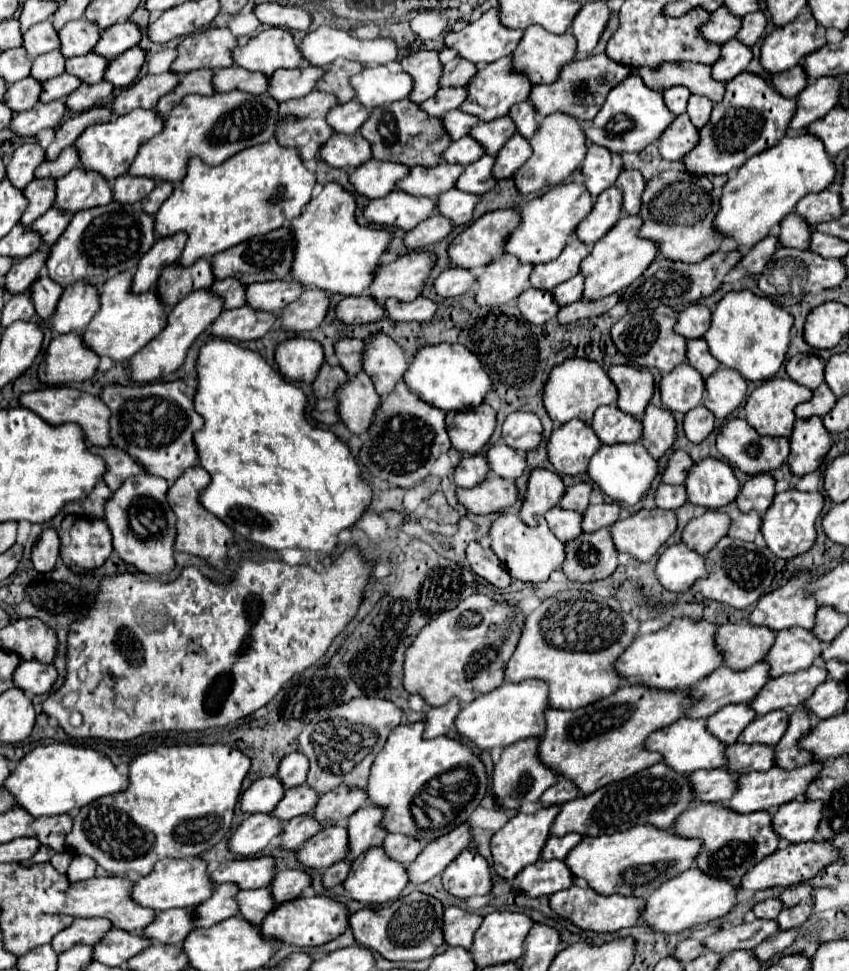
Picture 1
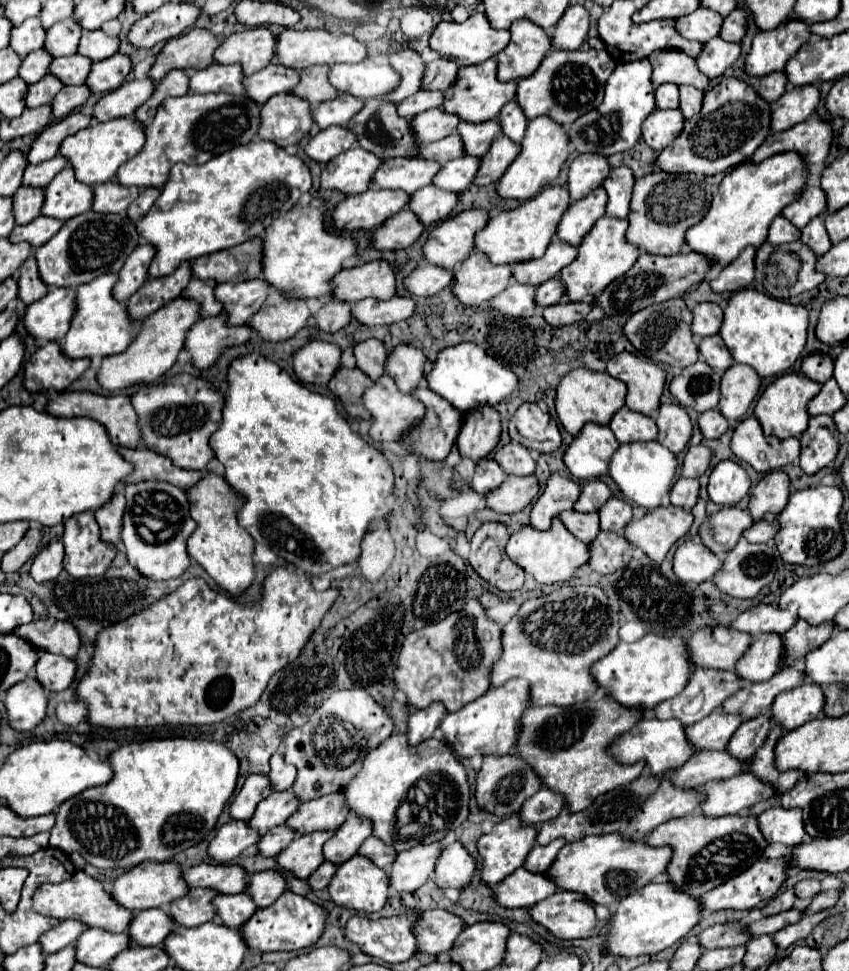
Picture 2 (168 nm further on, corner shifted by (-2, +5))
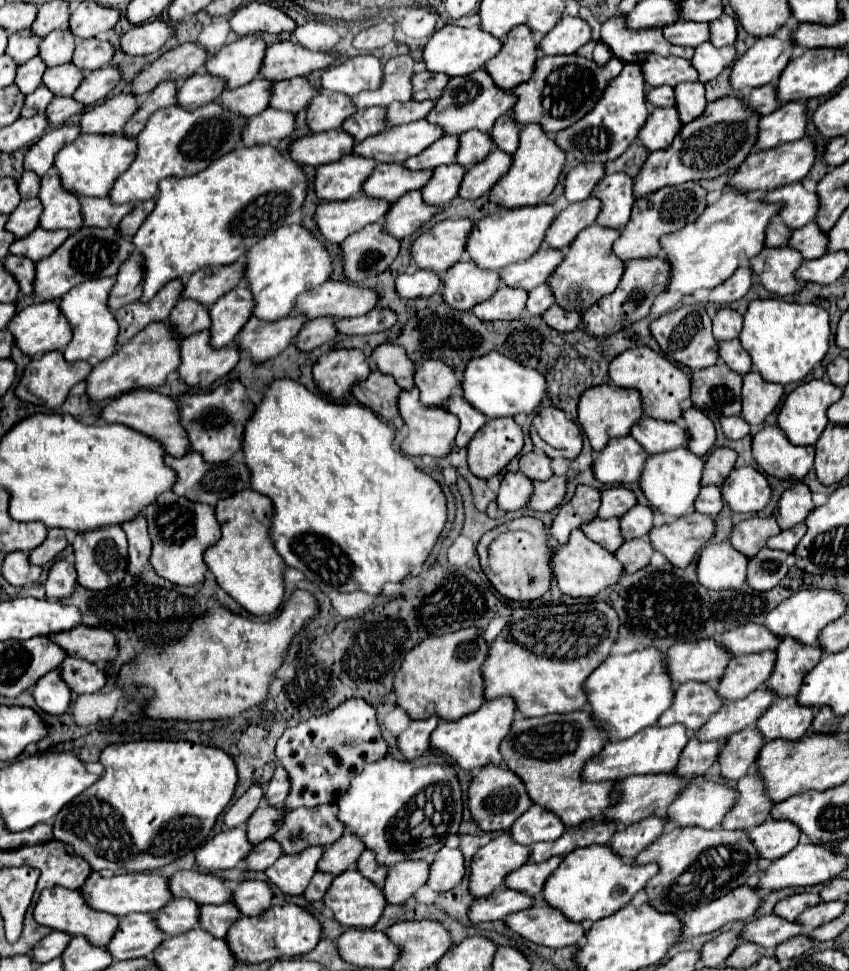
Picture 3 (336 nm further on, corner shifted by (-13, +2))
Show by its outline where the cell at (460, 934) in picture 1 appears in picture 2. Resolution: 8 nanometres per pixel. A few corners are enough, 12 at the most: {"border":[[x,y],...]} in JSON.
{"border":[[424,911],[416,925],[420,953],[448,953],[464,919]]}

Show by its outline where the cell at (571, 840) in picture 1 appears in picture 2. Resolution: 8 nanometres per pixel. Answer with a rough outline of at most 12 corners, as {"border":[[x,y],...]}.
{"border":[[564,839],[536,845],[524,867],[536,873],[548,871]]}

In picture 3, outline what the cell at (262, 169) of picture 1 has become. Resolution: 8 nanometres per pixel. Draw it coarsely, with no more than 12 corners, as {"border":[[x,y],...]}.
{"border":[[271,144],[159,182],[143,294],[241,260],[301,208]]}

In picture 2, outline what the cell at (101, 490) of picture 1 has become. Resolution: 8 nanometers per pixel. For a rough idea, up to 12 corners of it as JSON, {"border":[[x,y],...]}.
{"border":[[122,491],[94,511],[102,539],[120,543],[124,513]]}

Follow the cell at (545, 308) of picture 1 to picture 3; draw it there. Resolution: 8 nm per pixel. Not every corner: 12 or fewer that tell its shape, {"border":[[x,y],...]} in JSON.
{"border":[[499,286],[471,312],[485,322],[515,320],[527,292]]}

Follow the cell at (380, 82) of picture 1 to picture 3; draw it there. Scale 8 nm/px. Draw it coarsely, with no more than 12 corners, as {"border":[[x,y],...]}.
{"border":[[371,54],[325,68],[321,88],[355,96],[379,88],[381,62]]}

